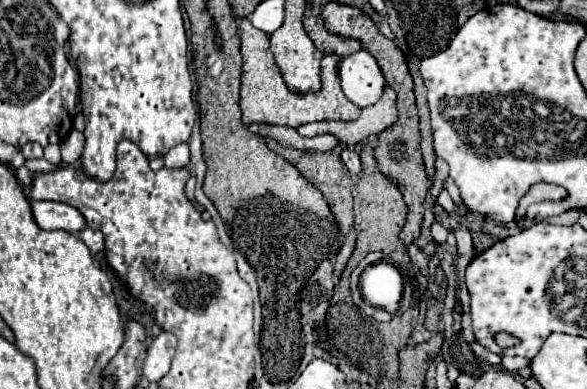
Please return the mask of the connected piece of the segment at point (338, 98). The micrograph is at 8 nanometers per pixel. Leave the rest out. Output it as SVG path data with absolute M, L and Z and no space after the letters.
M245 17L239 23L239 35L241 35L241 55L243 55L243 73L241 73L241 111L243 111L243 123L269 123L269 125L287 125L287 127L299 127L303 123L313 121L351 121L357 119L361 109L355 107L341 91L339 85L339 61L335 53L323 57L323 85L317 93L293 93L287 89L285 81L281 79L281 71L273 59L273 53L269 49L269 35L255 29L251 21Z

